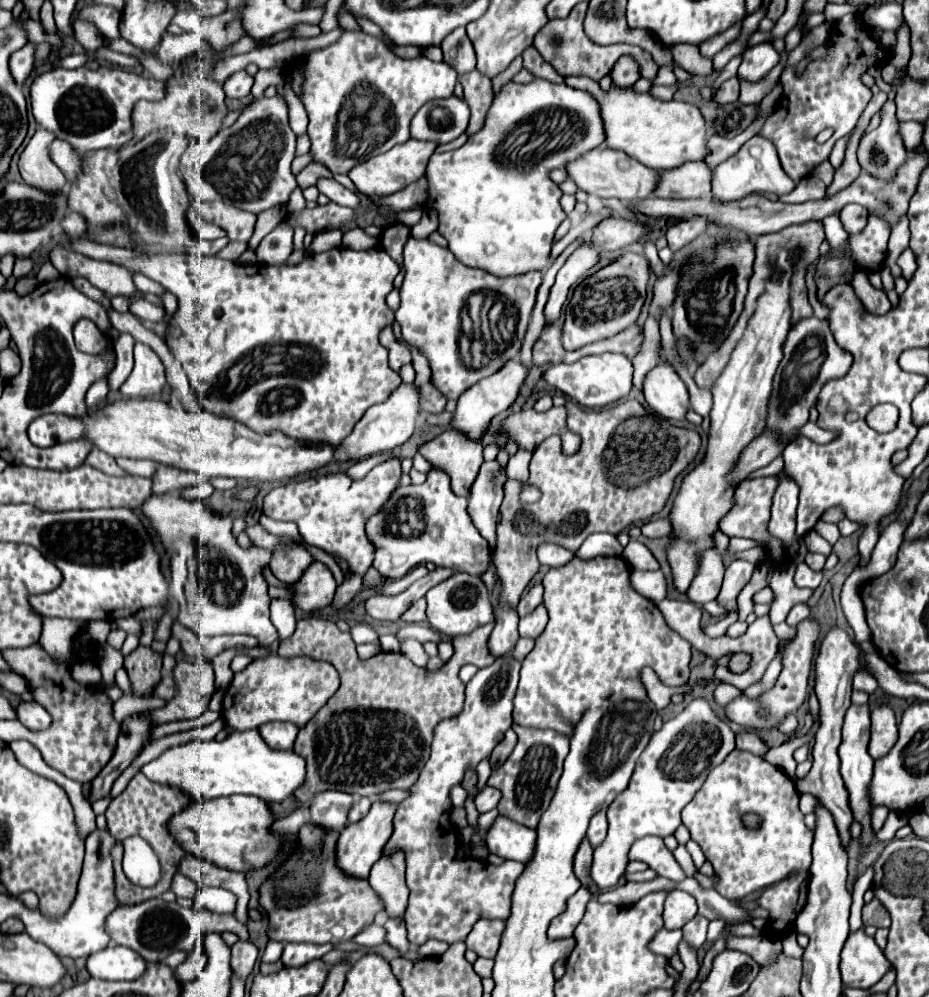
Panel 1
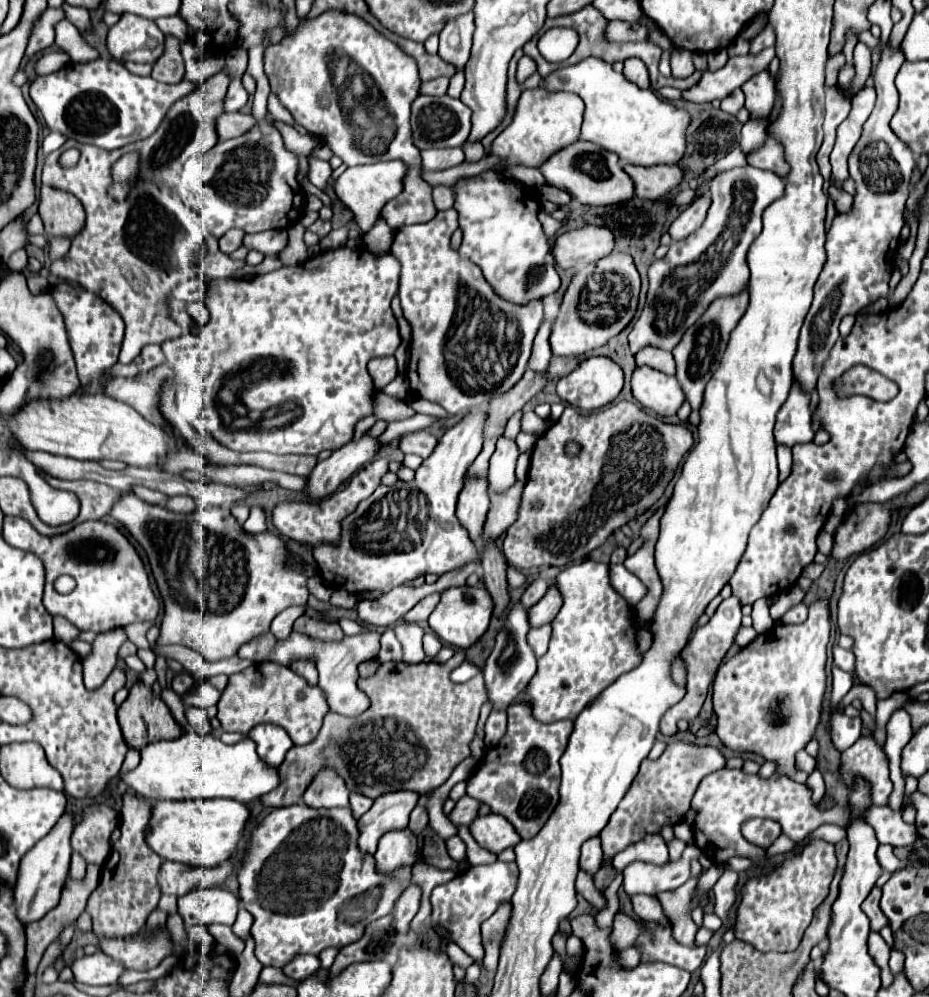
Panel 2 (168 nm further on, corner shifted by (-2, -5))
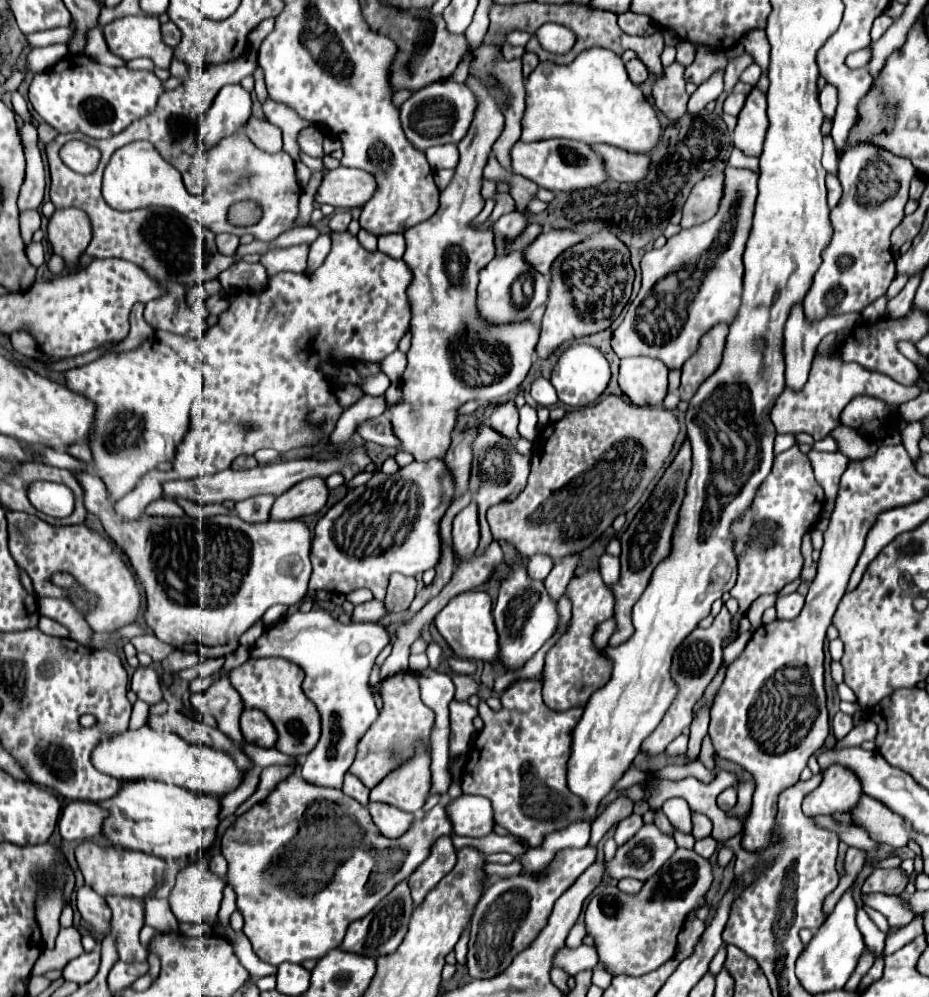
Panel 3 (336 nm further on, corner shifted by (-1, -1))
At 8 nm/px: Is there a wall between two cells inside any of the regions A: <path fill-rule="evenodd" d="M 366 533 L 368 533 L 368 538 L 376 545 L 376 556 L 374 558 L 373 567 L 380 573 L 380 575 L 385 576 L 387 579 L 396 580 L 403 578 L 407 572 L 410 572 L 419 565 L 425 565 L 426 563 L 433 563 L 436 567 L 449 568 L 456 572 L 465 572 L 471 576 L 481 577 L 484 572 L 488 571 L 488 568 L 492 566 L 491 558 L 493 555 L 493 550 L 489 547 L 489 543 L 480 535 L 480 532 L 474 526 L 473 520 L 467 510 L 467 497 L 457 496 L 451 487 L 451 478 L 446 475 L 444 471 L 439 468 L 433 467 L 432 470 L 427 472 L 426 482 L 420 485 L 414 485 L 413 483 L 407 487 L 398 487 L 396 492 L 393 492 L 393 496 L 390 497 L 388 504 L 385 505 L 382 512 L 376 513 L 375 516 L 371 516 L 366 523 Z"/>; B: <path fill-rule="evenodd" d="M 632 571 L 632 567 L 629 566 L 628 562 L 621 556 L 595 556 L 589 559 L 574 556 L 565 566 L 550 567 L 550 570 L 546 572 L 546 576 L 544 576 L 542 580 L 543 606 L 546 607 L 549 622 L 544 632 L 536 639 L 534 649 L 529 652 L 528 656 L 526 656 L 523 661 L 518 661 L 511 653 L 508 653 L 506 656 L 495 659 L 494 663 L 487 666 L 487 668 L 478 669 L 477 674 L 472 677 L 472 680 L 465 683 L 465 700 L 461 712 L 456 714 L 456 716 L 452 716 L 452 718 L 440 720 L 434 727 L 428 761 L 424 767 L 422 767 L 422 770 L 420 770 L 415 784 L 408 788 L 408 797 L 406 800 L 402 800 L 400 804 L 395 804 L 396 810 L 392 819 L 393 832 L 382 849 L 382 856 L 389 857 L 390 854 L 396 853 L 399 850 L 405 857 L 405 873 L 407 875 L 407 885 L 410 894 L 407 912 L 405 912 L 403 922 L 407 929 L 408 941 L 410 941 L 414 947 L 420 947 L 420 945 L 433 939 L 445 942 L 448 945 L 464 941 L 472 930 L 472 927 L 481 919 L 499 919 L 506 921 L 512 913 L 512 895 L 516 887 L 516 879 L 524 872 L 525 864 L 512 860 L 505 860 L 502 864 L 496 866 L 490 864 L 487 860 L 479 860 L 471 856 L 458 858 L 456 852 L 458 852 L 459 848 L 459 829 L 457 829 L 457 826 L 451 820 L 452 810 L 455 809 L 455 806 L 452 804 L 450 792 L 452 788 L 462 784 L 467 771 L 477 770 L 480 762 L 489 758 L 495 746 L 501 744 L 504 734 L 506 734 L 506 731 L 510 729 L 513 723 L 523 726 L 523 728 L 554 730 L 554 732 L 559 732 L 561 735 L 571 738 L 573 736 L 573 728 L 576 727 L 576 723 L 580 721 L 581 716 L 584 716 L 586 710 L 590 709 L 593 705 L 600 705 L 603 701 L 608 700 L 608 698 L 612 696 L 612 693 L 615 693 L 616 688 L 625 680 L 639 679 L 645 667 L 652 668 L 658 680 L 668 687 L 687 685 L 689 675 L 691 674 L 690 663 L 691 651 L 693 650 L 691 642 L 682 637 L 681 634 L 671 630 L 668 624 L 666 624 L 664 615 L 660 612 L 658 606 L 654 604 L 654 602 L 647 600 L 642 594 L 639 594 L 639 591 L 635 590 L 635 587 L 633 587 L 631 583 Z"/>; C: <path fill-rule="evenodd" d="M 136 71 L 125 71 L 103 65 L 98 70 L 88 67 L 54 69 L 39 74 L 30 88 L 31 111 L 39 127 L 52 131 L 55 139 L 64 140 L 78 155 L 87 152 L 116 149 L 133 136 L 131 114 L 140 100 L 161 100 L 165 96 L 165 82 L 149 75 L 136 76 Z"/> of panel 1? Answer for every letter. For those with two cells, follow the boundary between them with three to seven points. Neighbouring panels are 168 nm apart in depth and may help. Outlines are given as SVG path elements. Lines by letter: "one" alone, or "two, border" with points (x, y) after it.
A: one
B: two, border (521, 661), (519, 680), (512, 698), (511, 715), (513, 722)
C: one

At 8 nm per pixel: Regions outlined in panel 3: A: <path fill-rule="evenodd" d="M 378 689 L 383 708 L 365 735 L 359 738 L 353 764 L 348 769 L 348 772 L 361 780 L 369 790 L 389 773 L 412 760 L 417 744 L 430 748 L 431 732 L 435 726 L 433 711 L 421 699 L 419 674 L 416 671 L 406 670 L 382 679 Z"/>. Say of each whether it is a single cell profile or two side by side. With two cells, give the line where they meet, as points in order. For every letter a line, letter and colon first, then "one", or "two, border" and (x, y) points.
A: one

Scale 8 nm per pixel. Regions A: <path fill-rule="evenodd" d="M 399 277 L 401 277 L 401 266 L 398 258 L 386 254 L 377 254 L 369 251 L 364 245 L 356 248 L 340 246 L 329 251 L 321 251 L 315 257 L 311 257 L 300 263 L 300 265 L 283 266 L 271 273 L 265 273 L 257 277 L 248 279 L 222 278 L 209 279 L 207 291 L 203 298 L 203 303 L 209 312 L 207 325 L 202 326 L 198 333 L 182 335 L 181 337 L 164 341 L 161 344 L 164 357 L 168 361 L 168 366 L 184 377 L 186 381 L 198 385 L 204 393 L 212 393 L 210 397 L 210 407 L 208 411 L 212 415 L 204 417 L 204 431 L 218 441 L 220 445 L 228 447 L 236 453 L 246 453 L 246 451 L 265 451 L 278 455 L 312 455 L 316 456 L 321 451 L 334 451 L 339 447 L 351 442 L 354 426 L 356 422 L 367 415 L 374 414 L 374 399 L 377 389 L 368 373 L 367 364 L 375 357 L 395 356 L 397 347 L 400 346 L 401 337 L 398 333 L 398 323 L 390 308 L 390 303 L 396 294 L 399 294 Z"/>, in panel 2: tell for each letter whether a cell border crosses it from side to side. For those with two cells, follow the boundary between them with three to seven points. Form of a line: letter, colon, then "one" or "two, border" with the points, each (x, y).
A: one

